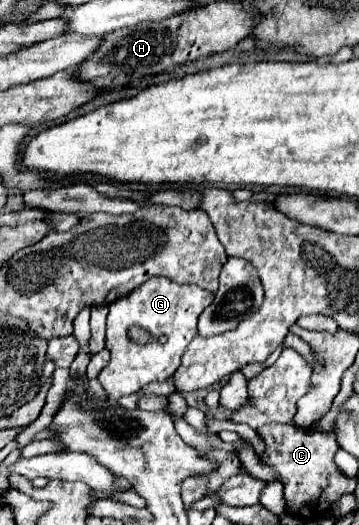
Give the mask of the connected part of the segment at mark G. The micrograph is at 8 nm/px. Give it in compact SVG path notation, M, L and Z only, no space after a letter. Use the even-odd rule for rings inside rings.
M152 277L128 297L114 301L110 305L108 323L106 323L106 349L110 351L110 363L100 371L98 381L104 385L110 399L120 399L122 395L138 393L152 381L166 381L180 367L180 359L184 349L188 349L192 337L196 337L196 323L200 313L214 301L214 295L196 287L196 285L180 285L168 281L164 277ZM140 325L152 333L154 339L166 335L168 341L160 345L152 341L148 345L132 343L126 335L128 327Z

